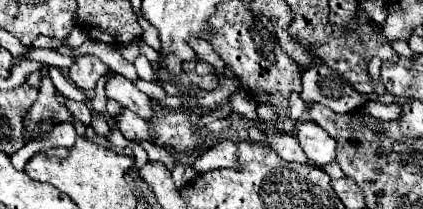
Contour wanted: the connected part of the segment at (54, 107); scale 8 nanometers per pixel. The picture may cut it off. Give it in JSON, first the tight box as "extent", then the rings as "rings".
{"extent":[27,69,71,133],"rings":[[[43,69],[41,73],[43,73],[43,81],[39,85],[39,97],[35,101],[35,107],[31,107],[31,117],[27,117],[27,129],[31,129],[31,133],[35,133],[35,125],[39,125],[43,117],[55,117],[57,123],[71,121],[71,113],[67,111],[67,107],[59,105],[55,97],[55,85],[51,83],[47,69]]]}

